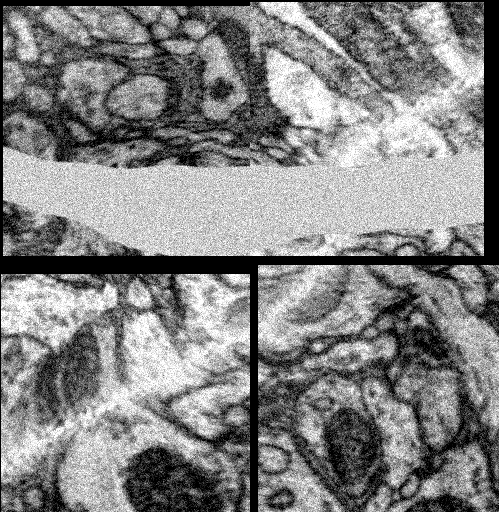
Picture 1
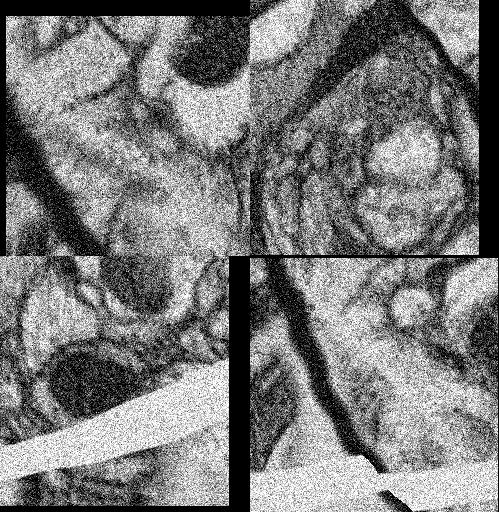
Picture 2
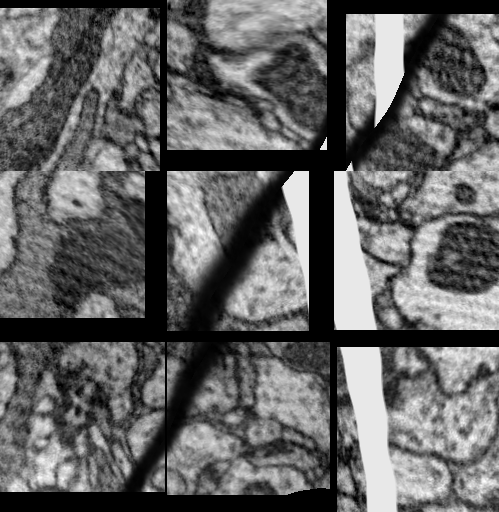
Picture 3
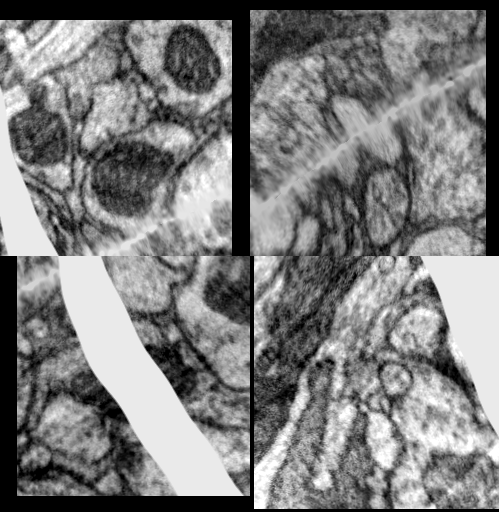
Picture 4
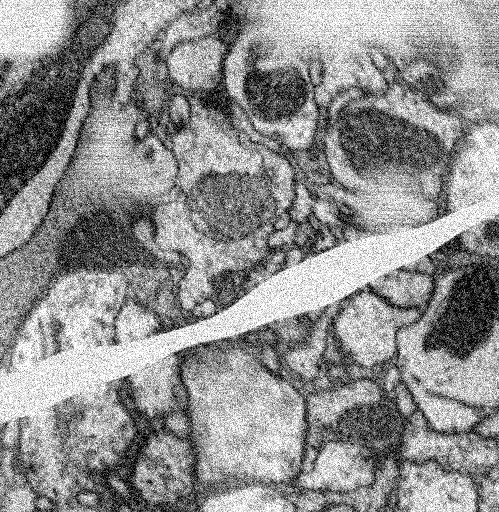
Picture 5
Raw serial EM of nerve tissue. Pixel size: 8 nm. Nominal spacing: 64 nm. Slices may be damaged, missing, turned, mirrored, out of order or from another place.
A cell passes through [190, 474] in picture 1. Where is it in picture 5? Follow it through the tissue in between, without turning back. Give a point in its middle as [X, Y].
[463, 358]

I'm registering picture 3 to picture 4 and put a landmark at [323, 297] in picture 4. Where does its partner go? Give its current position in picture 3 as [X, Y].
[92, 21]

